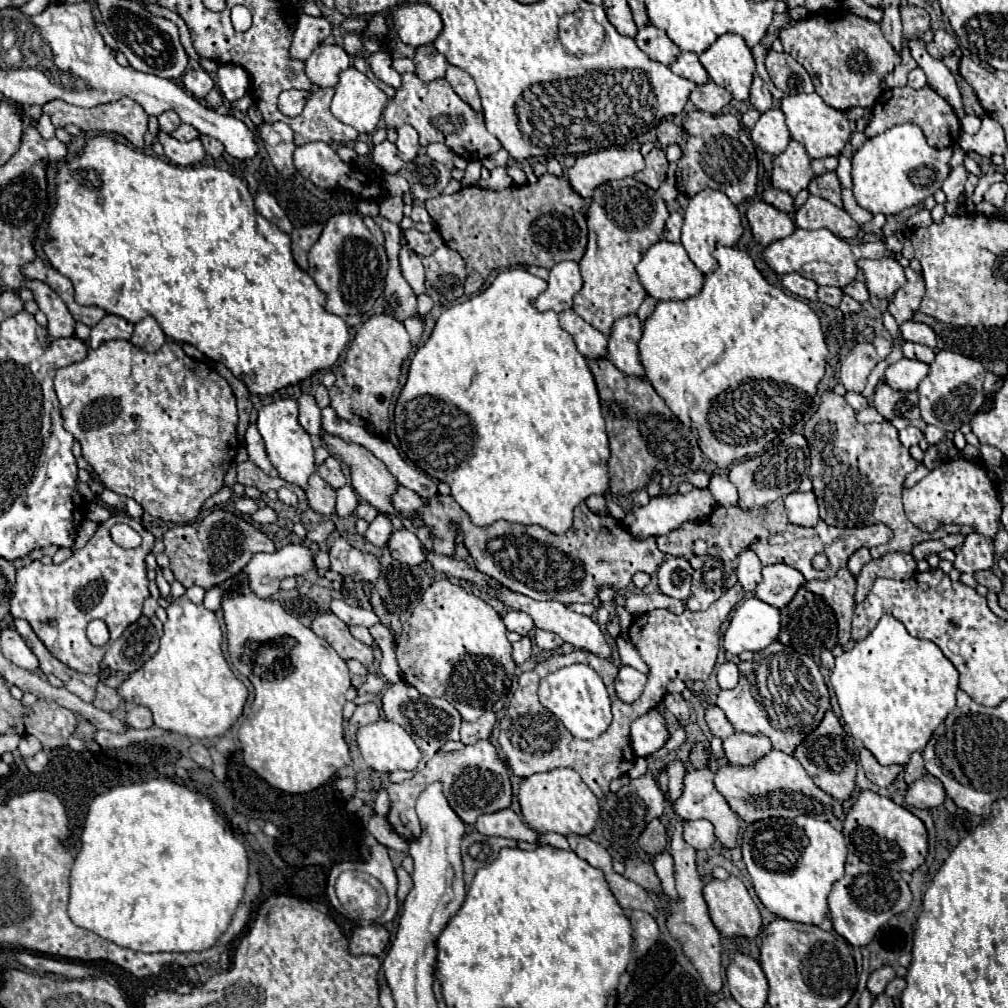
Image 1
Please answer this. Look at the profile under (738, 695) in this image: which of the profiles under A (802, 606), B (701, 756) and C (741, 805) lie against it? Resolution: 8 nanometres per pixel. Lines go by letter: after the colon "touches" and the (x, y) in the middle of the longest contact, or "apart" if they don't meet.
A: touches (795, 649)
B: apart
C: touches (781, 751)

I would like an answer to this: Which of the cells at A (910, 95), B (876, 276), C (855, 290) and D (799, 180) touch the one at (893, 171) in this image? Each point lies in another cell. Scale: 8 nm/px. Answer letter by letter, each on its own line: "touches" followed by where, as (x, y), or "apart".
A: touches (922, 133)
B: apart
C: apart
D: apart

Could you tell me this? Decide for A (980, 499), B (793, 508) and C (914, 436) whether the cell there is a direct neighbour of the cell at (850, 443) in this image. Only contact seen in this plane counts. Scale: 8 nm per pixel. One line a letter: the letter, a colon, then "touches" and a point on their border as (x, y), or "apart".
A: touches (908, 518)
B: touches (817, 503)
C: touches (901, 441)

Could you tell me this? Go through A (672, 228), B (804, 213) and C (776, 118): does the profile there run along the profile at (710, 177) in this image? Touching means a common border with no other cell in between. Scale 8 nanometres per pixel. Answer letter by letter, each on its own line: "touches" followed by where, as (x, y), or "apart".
A: apart
B: apart
C: touches (750, 138)

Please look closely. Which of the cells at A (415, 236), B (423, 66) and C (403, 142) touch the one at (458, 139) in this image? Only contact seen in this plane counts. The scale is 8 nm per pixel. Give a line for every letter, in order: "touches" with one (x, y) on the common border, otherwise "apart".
A: apart
B: touches (426, 81)
C: touches (414, 129)

